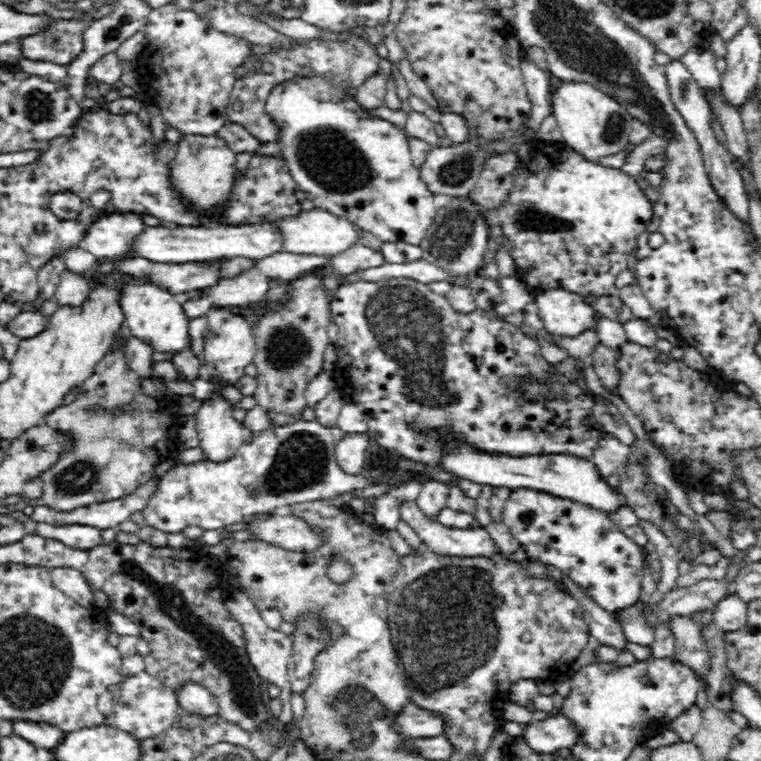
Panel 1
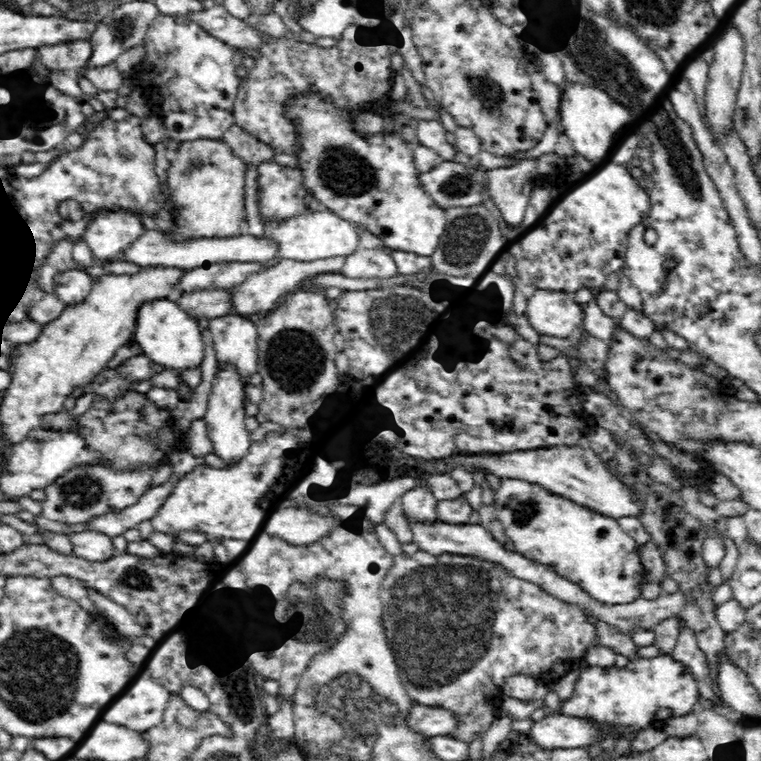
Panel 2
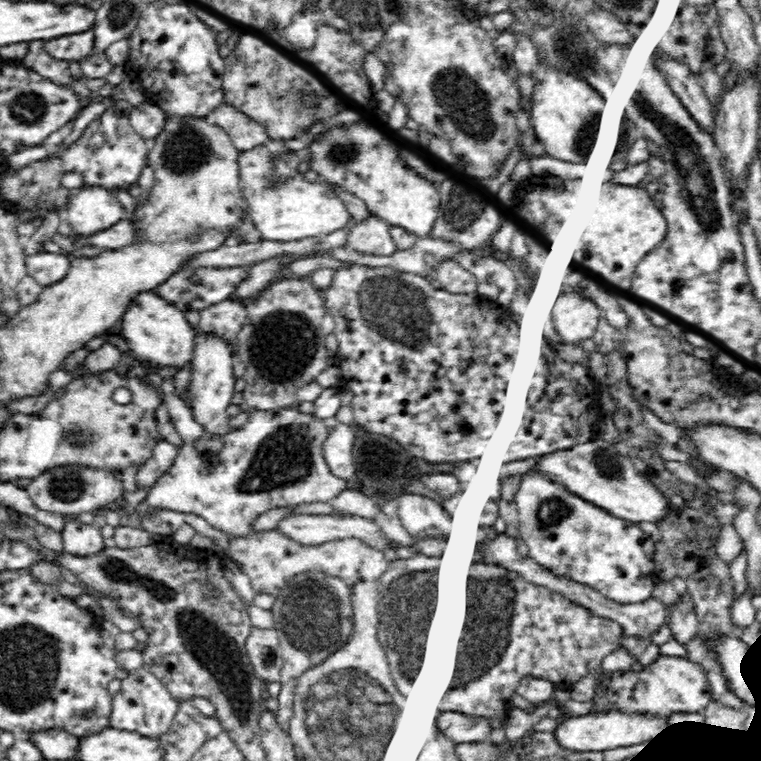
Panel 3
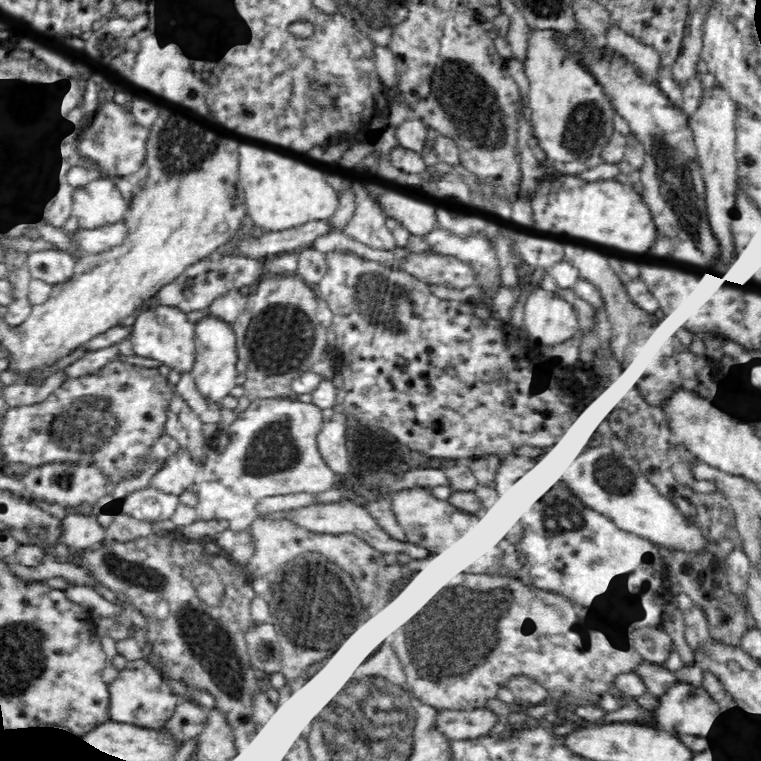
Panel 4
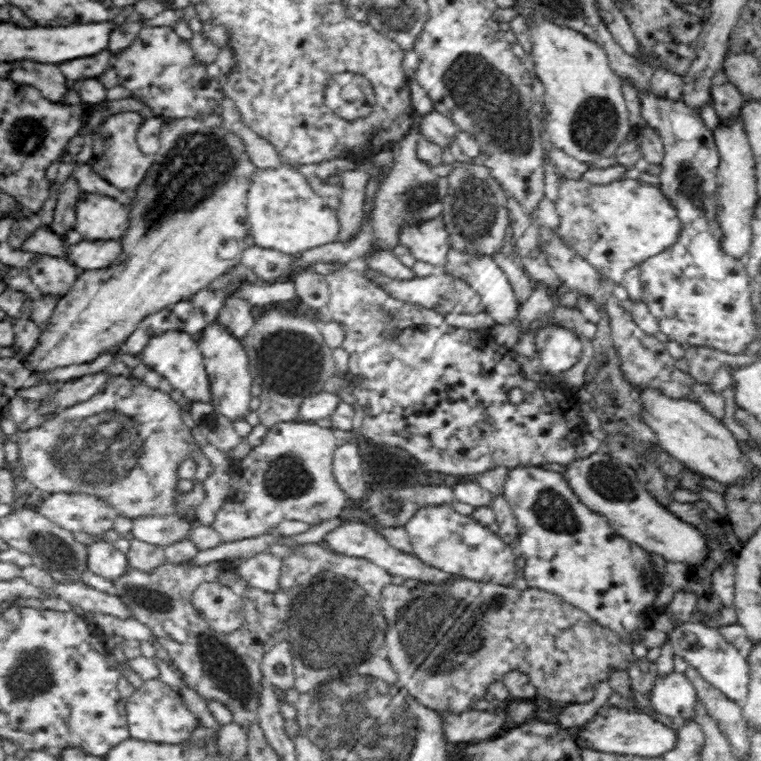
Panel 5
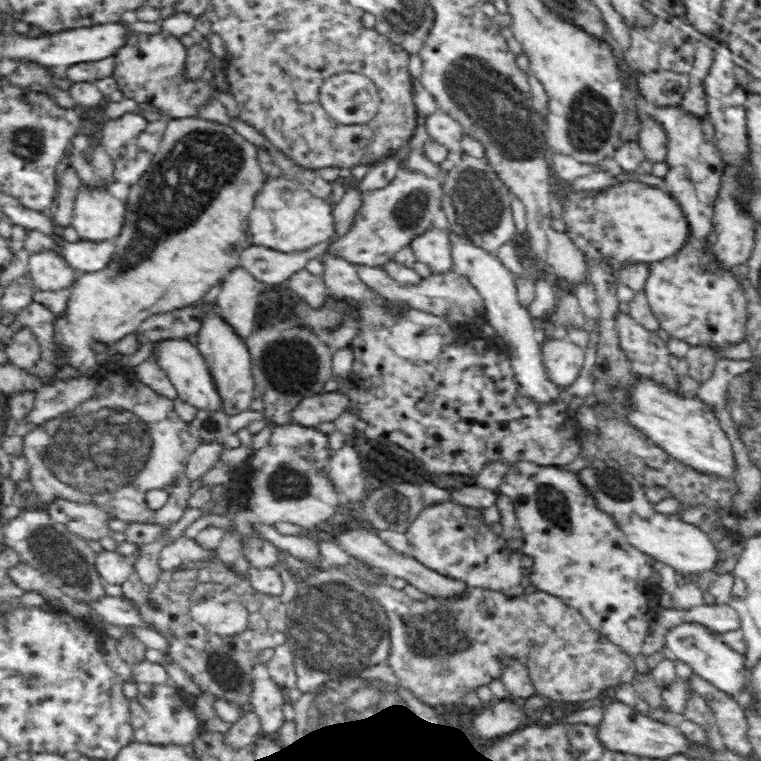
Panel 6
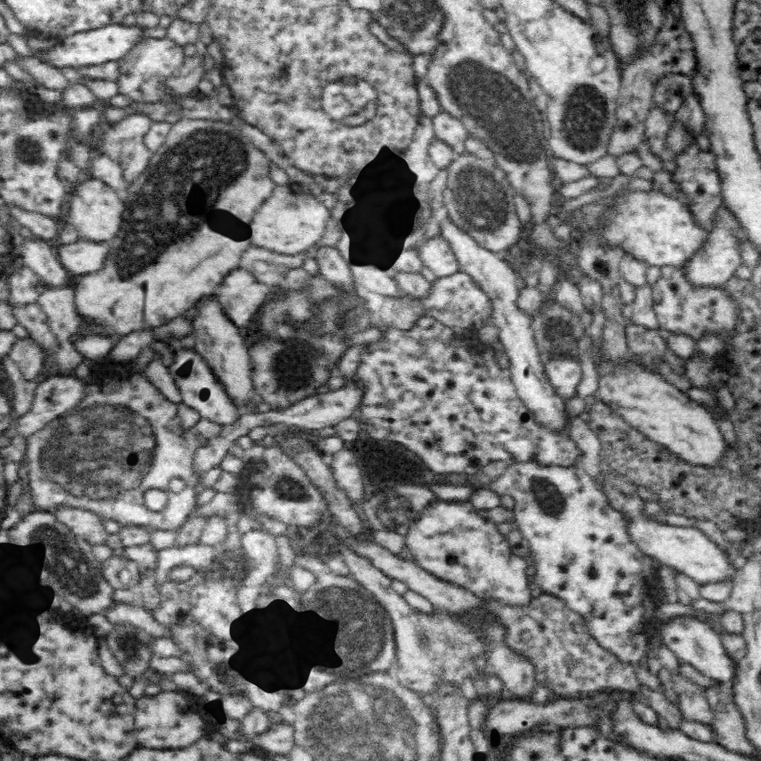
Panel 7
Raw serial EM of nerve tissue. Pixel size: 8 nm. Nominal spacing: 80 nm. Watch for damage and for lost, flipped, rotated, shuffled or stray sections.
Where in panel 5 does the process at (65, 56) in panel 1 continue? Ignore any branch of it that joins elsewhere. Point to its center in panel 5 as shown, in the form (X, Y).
(86, 67)

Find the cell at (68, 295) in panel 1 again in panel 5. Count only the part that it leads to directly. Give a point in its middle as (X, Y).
(55, 276)

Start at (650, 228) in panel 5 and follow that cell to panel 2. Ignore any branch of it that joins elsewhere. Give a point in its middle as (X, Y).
(568, 217)

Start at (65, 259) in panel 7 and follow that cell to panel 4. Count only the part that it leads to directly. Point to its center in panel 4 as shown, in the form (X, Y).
(90, 242)

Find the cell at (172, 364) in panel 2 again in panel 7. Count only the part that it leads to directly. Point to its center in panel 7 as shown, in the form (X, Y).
(197, 383)

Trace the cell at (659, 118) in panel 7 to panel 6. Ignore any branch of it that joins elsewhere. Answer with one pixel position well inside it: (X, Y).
(653, 142)

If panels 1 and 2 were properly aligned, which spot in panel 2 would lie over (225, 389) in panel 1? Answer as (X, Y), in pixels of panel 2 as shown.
(232, 395)

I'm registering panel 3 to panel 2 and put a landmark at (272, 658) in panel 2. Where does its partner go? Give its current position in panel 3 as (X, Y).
(272, 659)

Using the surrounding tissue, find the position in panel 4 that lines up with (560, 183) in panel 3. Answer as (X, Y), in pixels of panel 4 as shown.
(559, 178)

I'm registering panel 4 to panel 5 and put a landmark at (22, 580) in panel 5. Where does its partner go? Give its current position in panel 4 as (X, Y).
(7, 561)

